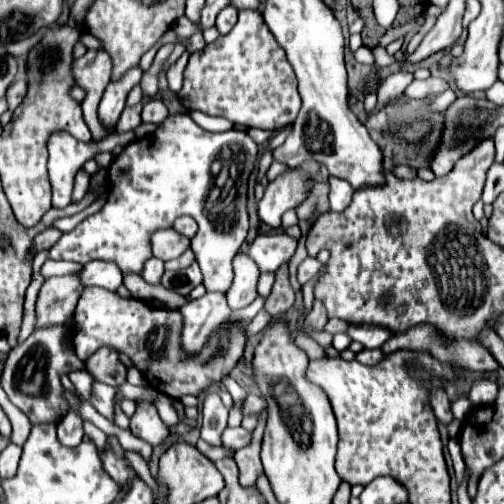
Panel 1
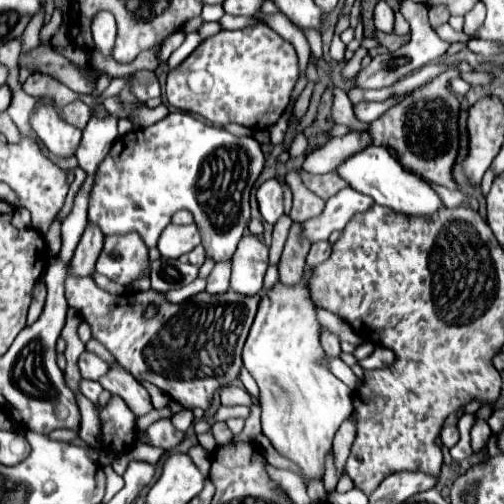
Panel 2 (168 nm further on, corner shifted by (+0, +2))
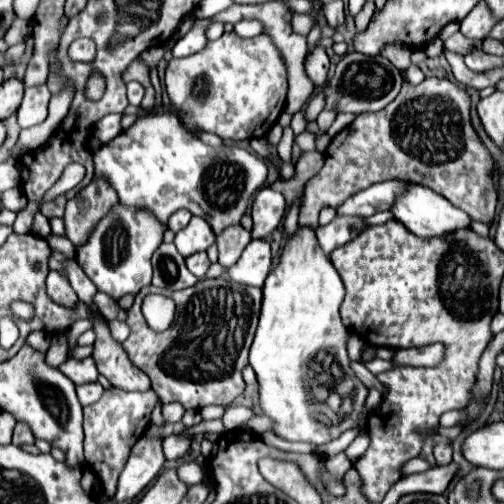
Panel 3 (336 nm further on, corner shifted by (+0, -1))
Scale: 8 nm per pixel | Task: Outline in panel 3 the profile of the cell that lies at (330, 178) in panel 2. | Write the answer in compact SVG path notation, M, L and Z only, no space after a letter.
M427 76L419 86L403 86L399 96L383 110L373 114L361 114L353 120L351 126L341 130L325 150L325 164L323 168L305 184L303 202L299 208L299 228L317 230L319 210L325 206L337 206L337 202L347 200L377 182L385 180L407 180L415 184L423 184L445 196L451 204L465 210L473 220L491 224L495 218L497 208L497 192L493 184L493 162L489 158L487 148L477 138L471 116L469 116L469 94L459 88L457 84Z

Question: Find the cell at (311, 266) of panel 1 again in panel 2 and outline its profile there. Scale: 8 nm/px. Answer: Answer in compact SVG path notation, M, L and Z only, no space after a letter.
M325 239L325 241L317 241L317 243L311 247L309 255L307 255L307 265L309 265L309 267L317 267L319 263L323 263L323 261L329 257L329 253L331 253L329 241L327 241L327 239Z

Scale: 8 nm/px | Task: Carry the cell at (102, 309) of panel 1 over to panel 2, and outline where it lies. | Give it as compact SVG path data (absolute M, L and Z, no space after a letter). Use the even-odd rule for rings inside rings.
M69 269L65 297L71 307L83 313L83 319L93 329L93 337L109 349L119 365L139 381L157 385L185 409L207 409L215 391L231 385L239 377L239 369L243 367L241 351L261 299L259 295L243 297L231 289L219 293L219 297L201 291L183 303L169 303L155 289L111 295L99 289L91 277L71 277ZM149 303L155 303L159 313L147 321L143 311Z

